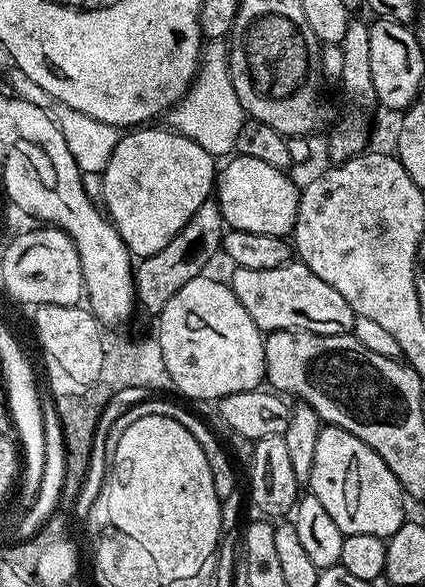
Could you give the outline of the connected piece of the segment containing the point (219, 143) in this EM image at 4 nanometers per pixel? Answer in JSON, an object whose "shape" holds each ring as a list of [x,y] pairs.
{"shape":[[[225,39],[207,41],[201,53],[202,63],[194,81],[182,100],[167,115],[175,132],[193,139],[214,157],[228,156],[237,147],[238,132],[247,120],[237,91],[233,88],[230,70],[230,46]]]}

